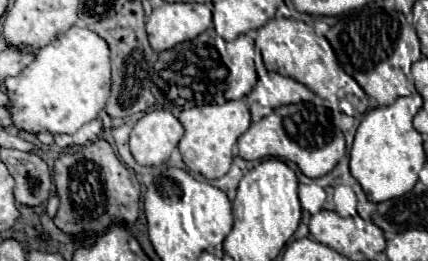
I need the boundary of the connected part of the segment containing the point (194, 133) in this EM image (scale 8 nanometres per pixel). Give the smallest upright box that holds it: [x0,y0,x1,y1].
[179,100,251,183]

